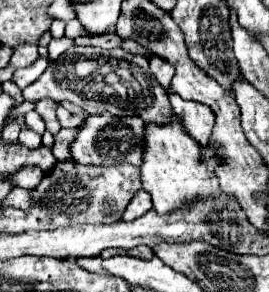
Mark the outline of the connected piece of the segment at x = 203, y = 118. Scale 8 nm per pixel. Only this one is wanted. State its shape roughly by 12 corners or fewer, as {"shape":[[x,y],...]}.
{"shape":[[169,92],[173,112],[185,132],[205,146],[215,126],[215,112],[201,102]]}

